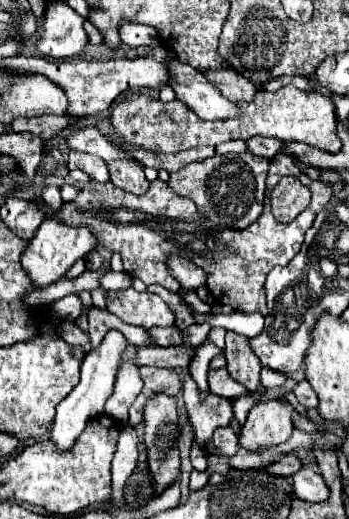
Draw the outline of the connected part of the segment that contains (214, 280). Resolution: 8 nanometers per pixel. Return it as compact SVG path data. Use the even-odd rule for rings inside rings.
M281 153L271 161L261 219L257 219L257 223L251 223L245 231L221 229L213 225L209 219L199 215L197 205L193 201L177 195L161 179L153 181L145 195L127 193L123 189L113 187L113 183L91 181L77 193L73 201L63 201L61 211L45 207L45 201L41 197L35 197L33 203L41 203L41 211L45 211L45 217L69 219L69 223L89 223L89 227L93 227L93 235L97 235L97 245L111 253L119 253L125 271L131 277L143 279L145 285L159 283L169 291L177 291L177 281L167 273L165 267L167 255L177 253L181 257L191 259L197 267L201 267L207 273L207 289L221 305L229 305L243 313L257 311L261 315L267 315L265 287L263 287L267 273L277 265L287 265L299 253L305 231L311 227L315 215L331 199L329 183L313 181L309 185L313 193L311 205L289 225L275 221L269 205L269 195L273 187L279 183L279 179L285 175L295 175L295 177L301 175L295 157L291 153ZM119 211L127 211L131 219L123 221L119 217Z

